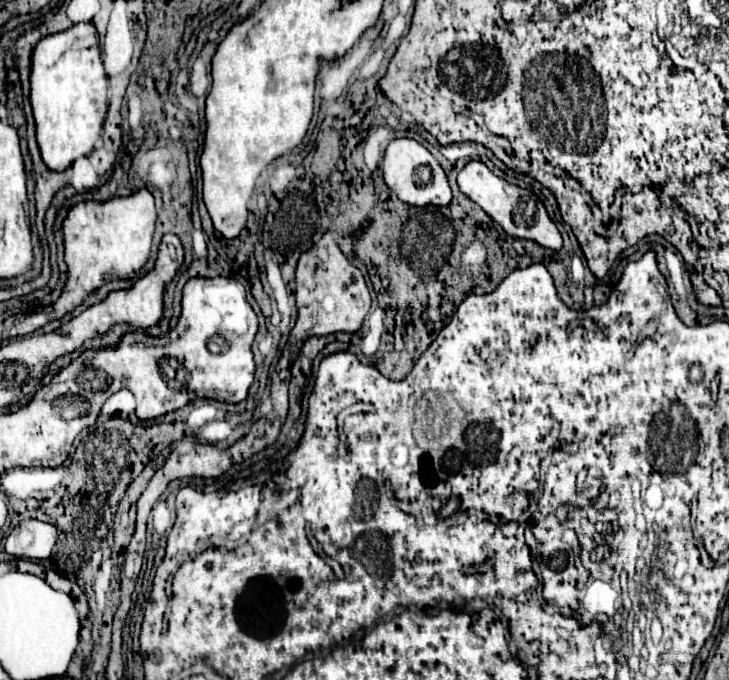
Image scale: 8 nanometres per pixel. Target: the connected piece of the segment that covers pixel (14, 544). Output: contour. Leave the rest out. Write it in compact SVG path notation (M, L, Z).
M40 520L20 522L6 538L6 552L26 560L48 560L56 544L58 530Z

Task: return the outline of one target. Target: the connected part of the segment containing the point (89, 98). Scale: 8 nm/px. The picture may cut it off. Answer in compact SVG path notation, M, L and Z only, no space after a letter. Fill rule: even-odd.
M74 24L64 32L44 36L32 50L30 104L36 122L36 142L48 168L62 172L76 158L88 156L100 138L106 116L108 76L100 60L94 24Z

